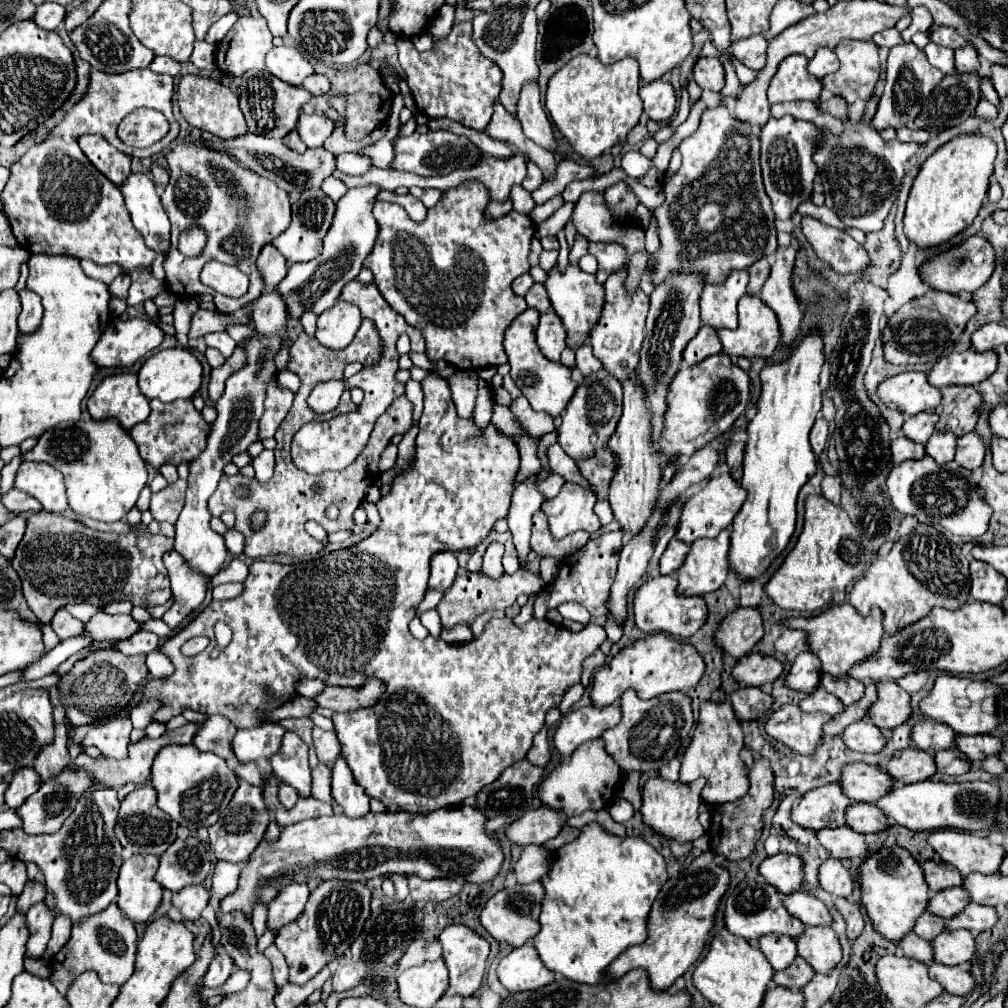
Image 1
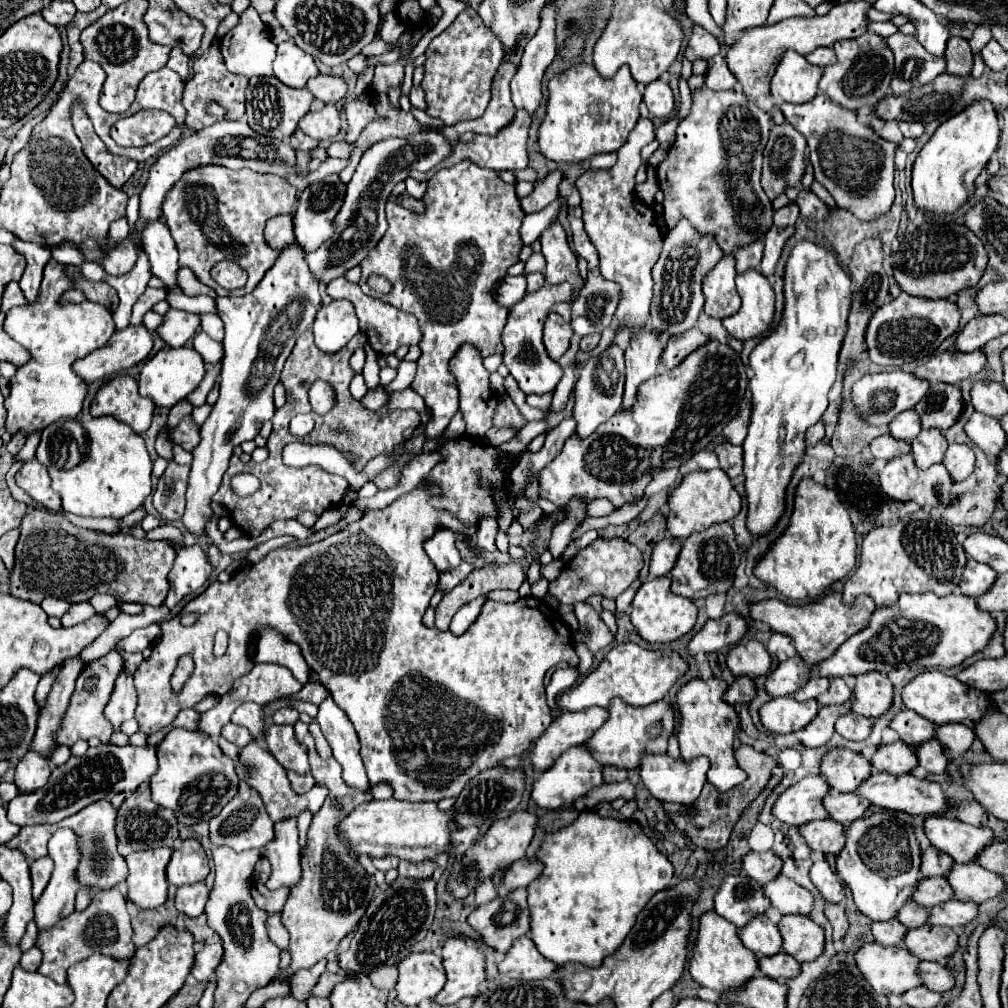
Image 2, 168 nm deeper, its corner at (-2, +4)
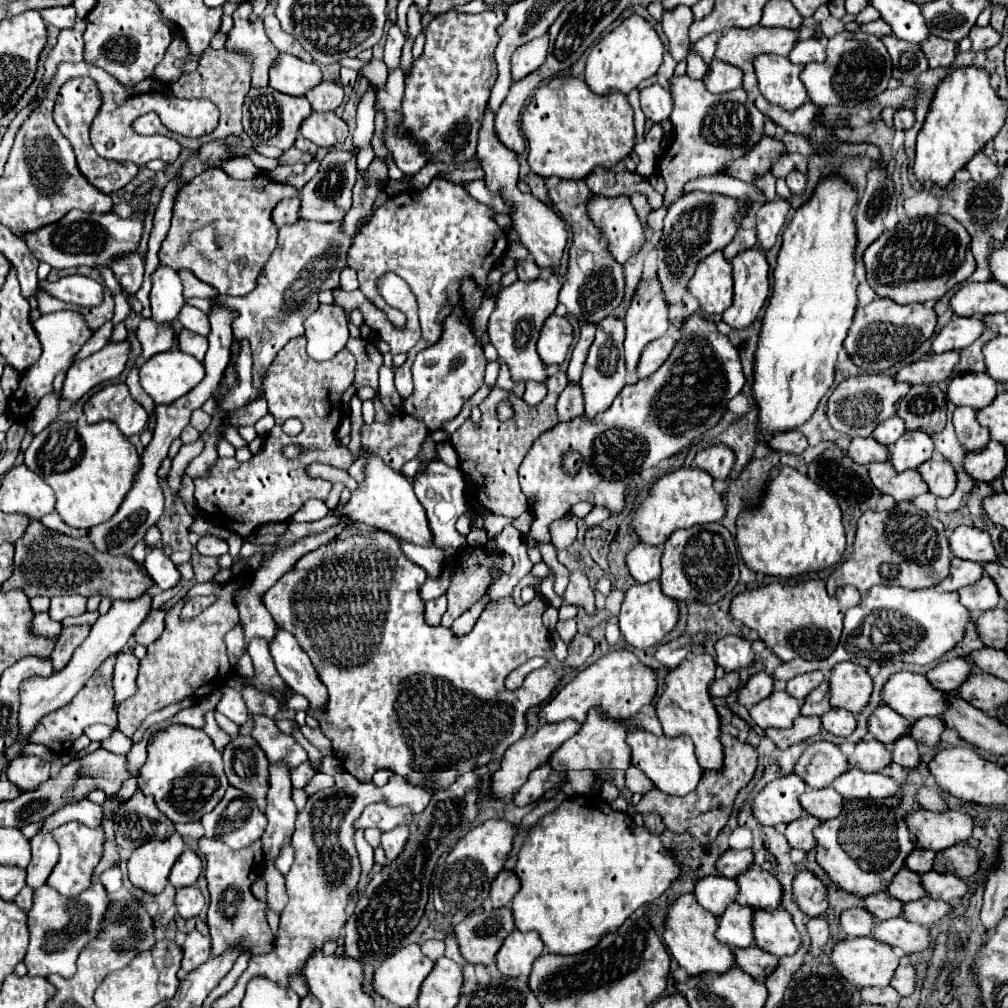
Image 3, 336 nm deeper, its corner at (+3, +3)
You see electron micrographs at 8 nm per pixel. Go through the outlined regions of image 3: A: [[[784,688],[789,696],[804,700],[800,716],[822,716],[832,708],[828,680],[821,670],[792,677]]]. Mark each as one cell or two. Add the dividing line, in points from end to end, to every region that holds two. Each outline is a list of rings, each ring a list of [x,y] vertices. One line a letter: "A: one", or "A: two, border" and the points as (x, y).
A: two, border (825, 677), (814, 688), (804, 700)

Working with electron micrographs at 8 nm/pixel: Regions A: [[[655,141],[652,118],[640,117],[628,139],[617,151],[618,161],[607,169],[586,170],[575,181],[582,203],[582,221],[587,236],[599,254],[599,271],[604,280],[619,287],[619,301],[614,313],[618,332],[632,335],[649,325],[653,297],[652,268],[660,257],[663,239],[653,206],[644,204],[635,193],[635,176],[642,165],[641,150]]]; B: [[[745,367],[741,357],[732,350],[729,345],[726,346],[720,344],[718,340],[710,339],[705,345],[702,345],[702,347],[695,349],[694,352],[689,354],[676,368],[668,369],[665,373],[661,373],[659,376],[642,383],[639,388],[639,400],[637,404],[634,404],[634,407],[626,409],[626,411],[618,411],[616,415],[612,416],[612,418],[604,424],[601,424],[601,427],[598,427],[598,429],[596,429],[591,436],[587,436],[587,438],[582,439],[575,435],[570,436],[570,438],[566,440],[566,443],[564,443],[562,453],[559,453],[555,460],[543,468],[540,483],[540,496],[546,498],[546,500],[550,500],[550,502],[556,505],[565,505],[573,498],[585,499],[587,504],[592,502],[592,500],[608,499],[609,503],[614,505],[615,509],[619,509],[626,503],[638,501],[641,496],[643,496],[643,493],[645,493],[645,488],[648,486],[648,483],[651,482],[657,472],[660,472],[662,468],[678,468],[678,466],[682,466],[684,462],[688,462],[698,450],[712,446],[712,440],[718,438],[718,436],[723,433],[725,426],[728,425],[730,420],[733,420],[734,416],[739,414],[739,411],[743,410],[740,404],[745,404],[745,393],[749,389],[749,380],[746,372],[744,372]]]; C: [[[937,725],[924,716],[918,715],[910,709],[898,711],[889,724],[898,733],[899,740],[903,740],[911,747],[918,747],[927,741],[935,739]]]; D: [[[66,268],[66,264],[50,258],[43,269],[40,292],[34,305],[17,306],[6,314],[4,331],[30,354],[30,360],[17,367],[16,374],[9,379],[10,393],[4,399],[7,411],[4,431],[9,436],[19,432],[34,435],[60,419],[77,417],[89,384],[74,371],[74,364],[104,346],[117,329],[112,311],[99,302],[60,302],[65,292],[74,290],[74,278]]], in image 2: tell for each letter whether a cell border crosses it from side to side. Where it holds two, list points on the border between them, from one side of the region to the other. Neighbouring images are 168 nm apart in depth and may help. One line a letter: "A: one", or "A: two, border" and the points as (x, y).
A: one
B: one
C: one
D: one

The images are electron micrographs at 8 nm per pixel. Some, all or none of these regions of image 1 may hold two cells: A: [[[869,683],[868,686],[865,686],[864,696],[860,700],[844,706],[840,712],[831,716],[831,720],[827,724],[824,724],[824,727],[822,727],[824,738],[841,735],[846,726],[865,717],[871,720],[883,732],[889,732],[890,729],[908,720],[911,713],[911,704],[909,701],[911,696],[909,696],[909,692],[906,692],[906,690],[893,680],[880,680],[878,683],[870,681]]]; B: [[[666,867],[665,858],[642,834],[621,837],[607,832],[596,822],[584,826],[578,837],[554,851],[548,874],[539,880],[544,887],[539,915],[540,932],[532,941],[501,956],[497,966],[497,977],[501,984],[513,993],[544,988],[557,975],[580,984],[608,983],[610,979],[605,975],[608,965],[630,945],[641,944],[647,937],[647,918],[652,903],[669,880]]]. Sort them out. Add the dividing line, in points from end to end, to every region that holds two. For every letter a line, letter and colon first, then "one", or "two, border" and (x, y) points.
A: two, border (877, 683), (876, 696), (867, 708), (867, 716)
B: two, border (532, 941), (539, 959), (557, 974)

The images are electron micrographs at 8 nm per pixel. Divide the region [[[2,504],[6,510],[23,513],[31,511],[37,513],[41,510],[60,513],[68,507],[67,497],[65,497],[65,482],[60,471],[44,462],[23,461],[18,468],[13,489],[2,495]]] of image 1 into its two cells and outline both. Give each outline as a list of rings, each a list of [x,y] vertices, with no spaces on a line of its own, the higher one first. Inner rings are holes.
[[[23,461],[18,468],[13,489],[25,492],[40,502],[43,511],[60,513],[68,507],[65,482],[60,471],[44,462]]]
[[[11,489],[11,491],[3,493],[1,501],[6,510],[16,513],[28,511],[37,513],[42,510],[40,502],[17,489]]]

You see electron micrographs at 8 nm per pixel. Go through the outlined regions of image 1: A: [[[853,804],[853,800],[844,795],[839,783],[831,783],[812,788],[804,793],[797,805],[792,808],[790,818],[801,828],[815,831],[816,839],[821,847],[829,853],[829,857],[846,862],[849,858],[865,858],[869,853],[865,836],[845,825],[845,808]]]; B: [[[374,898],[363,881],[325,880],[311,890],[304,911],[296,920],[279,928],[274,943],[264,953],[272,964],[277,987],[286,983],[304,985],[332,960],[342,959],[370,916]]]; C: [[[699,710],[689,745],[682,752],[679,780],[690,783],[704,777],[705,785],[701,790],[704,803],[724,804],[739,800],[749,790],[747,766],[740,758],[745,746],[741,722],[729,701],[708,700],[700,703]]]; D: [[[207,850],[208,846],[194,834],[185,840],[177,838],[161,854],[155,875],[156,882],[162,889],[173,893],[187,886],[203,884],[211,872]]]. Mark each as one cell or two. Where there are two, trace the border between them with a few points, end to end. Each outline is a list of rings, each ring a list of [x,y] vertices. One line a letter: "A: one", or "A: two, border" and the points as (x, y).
A: two, border (845, 825), (827, 826), (815, 831)
B: two, border (273, 945), (285, 957), (289, 982)
C: one
D: one

